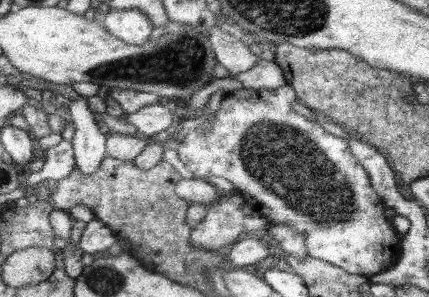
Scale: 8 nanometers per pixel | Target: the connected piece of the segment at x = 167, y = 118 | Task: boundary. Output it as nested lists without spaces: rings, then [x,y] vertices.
[[[161,104],[150,105],[133,114],[126,114],[126,120],[135,126],[138,135],[154,136],[173,126],[173,108]]]

